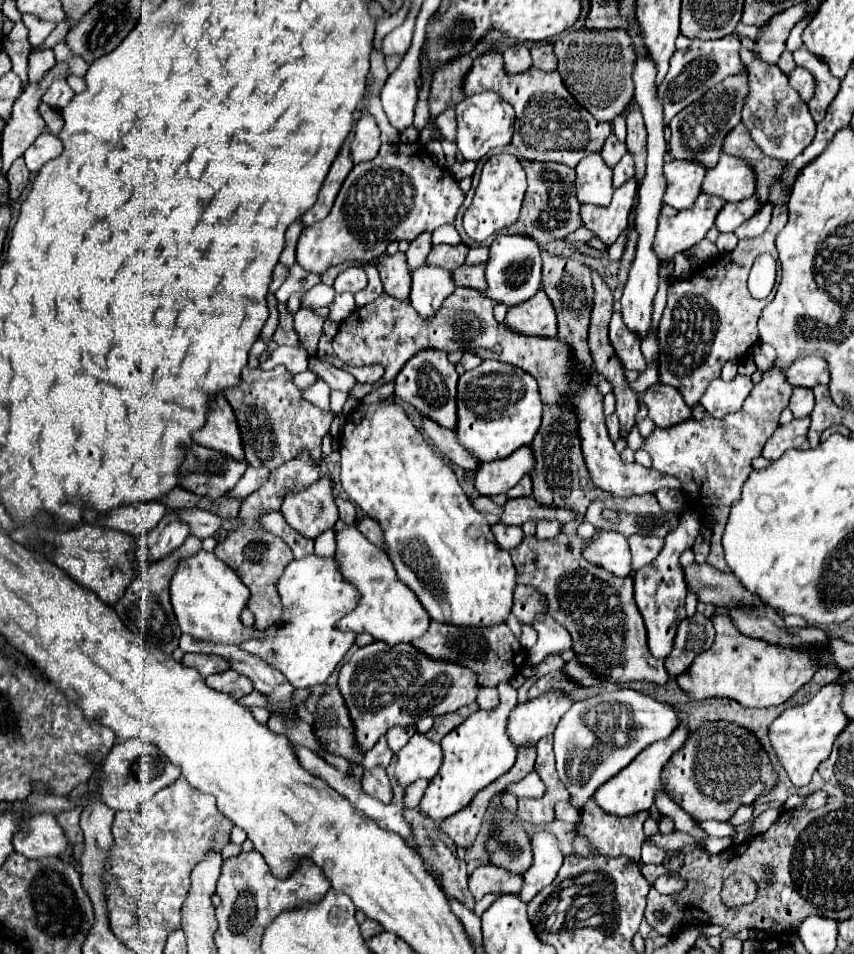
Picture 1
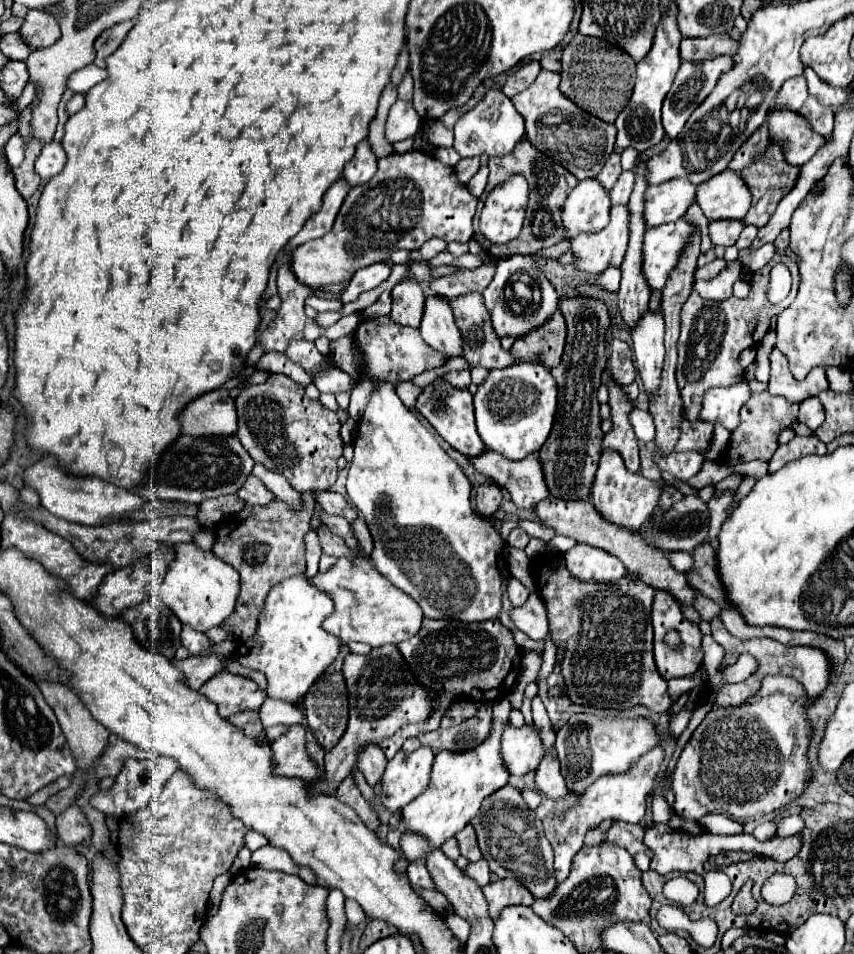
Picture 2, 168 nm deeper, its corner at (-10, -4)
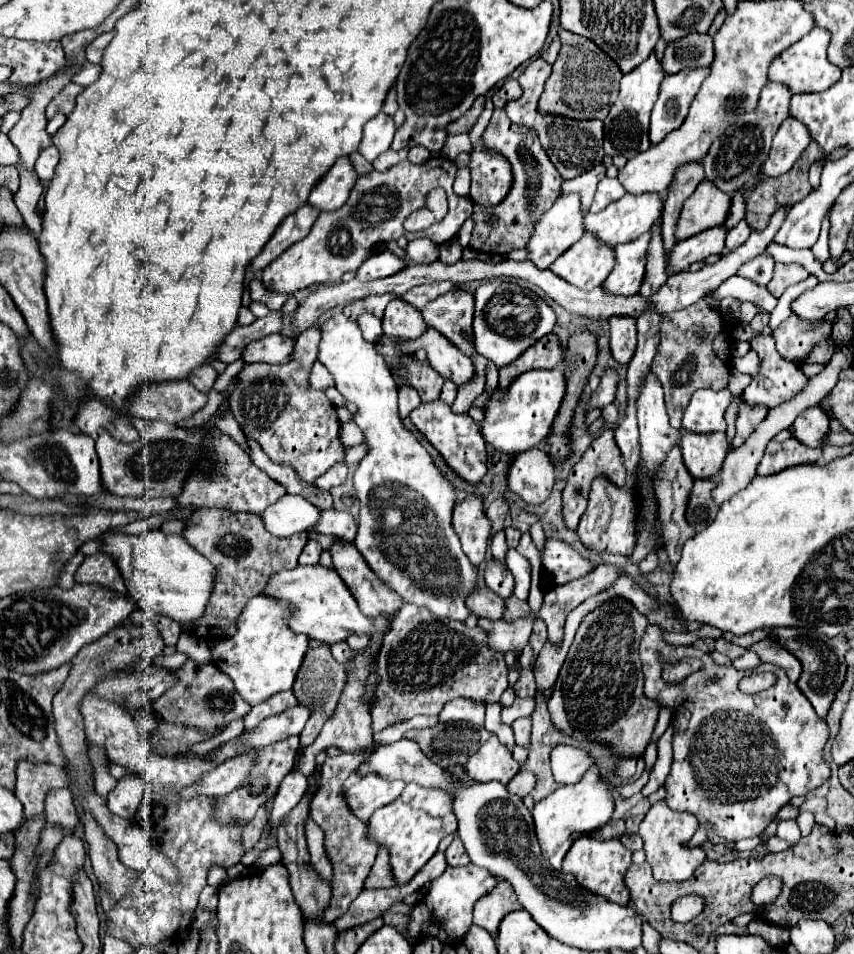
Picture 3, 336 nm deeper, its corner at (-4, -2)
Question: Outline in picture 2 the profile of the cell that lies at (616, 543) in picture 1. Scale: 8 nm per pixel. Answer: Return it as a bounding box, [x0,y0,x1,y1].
[562,543,626,583]

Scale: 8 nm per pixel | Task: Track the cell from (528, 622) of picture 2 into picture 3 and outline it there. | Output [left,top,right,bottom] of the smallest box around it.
[468,587,506,619]

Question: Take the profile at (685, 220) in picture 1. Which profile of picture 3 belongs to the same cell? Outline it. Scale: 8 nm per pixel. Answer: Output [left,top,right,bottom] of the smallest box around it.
[604,231,652,295]

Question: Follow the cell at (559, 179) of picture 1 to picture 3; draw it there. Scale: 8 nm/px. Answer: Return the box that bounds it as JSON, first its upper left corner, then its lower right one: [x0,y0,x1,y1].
[470,79,564,255]

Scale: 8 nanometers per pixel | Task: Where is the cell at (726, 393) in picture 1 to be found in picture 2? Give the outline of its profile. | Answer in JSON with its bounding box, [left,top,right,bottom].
[700,381,750,431]

